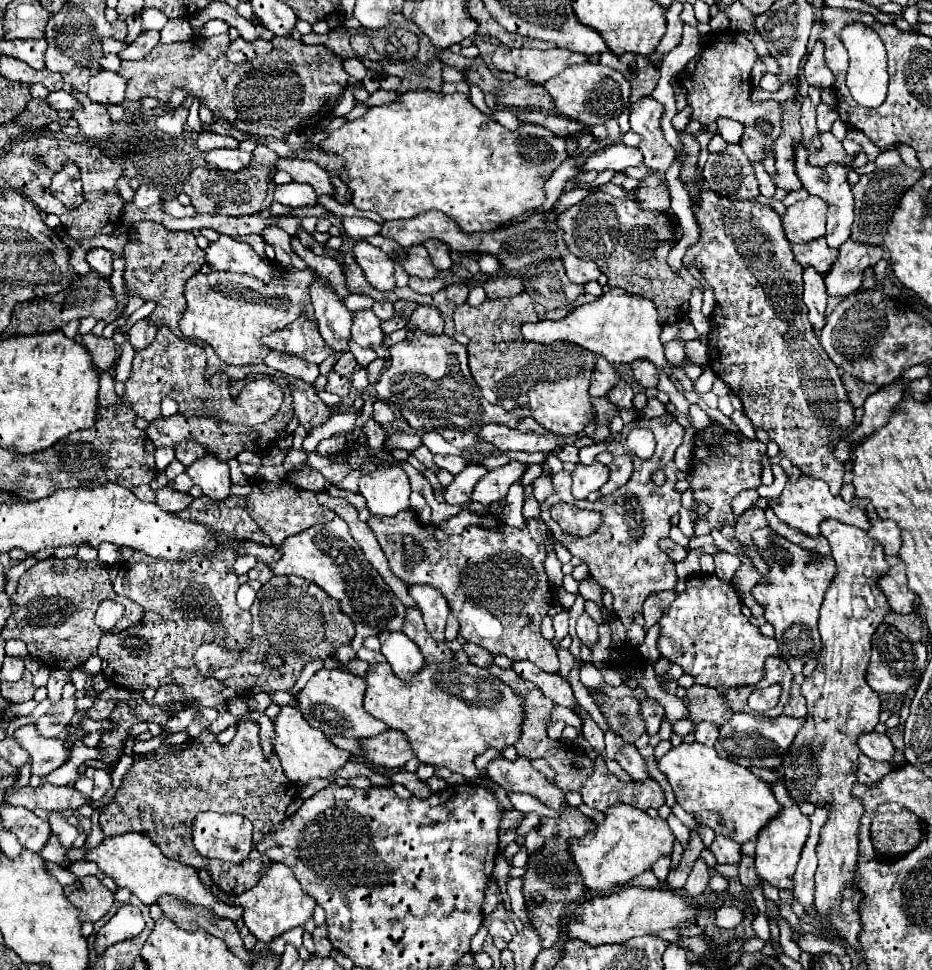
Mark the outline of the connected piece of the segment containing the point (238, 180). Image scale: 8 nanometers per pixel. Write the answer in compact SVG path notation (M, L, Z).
M258 145L252 151L252 165L240 171L222 171L214 165L204 163L194 177L190 179L190 199L196 213L224 213L224 215L256 215L270 207L274 183L270 181L272 161L276 161L276 153L264 145Z

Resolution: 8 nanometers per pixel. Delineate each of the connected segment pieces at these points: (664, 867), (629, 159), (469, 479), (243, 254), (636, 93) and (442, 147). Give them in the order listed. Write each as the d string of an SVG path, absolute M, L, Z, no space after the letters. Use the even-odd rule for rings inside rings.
M671 856L661 857L652 866L652 872L657 876L661 882L665 882L667 874L669 872L669 866L671 863Z
M618 143L618 145L598 149L594 155L590 155L584 161L580 171L582 173L586 173L586 171L598 171L600 173L606 169L622 171L626 167L638 167L640 161L642 161L642 157L640 157L640 151L636 147L628 147L624 143Z
M484 465L466 467L462 473L458 473L454 477L454 481L448 487L442 489L442 499L450 505L470 501L470 495L472 495L472 489L474 489L476 481L480 481L486 473L488 473L488 469Z
M220 235L216 243L210 243L206 249L206 263L214 271L248 273L262 283L270 283L272 277L276 277L276 265L270 265L266 259L262 259L246 241L226 235Z
M636 55L636 63L638 63L638 69L636 73L632 73L632 95L630 95L630 105L640 101L642 97L648 97L652 95L652 91L656 89L658 85L658 79L660 79L660 73L654 65L650 65L648 57L640 57Z
M428 89L406 91L392 103L370 107L362 117L332 131L318 147L328 155L342 157L344 167L340 179L352 189L350 203L356 209L376 211L384 221L412 219L436 209L450 217L464 233L494 231L500 223L540 207L544 203L544 183L552 171L566 161L566 141L552 135L548 129L524 123L512 133L476 109L466 95L444 95Z

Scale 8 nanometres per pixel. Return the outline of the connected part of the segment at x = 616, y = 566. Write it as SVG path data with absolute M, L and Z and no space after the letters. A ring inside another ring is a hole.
M664 413L660 417L652 419L634 419L630 425L624 425L622 439L620 443L626 445L626 433L634 427L646 427L654 433L656 437L656 453L648 461L640 461L630 449L626 449L628 457L632 457L634 463L634 473L628 481L628 485L616 489L616 493L610 493L608 497L600 497L596 503L590 503L588 509L600 511L602 515L602 525L596 533L588 537L574 537L550 517L550 501L560 501L560 491L556 489L556 495L550 497L546 503L542 503L542 521L552 529L554 539L564 543L568 551L574 557L580 557L588 569L590 577L600 587L606 587L614 595L614 613L622 619L626 627L632 625L632 617L642 611L642 603L650 593L666 591L676 587L676 571L672 559L658 547L658 541L662 537L668 537L670 531L670 517L678 513L680 509L680 493L674 489L676 485L676 473L678 467L674 465L674 453L682 443L684 429L676 423L672 413ZM664 469L666 473L666 483L662 487L656 487L652 483L652 473Z

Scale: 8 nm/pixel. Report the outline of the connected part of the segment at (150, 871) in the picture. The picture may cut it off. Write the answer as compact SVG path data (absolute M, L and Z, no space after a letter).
M124 833L124 835L104 837L100 845L86 849L84 859L94 861L100 867L100 871L114 877L118 887L128 887L132 891L132 895L136 895L144 905L156 903L156 899L160 895L176 895L176 897L186 899L188 903L212 909L218 917L226 917L232 921L242 917L240 907L226 905L226 903L218 901L218 897L210 893L210 889L202 887L196 869L188 869L186 865L180 865L178 861L166 859L160 853L160 849L156 849L156 845L152 845L152 841L148 841L148 837L142 837L140 833Z

